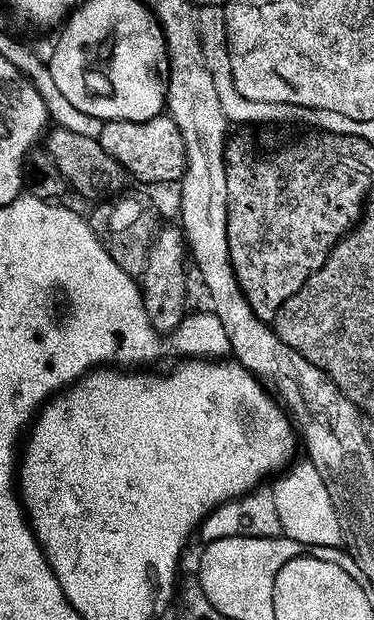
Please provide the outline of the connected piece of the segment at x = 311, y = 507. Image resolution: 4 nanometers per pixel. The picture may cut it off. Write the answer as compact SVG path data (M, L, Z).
M307 459L299 461L290 464L287 472L276 478L277 485L272 486L275 507L279 510L281 532L284 536L310 547L314 545L340 546L343 534L337 512L331 503L331 495L327 495L327 487L323 483L319 471L315 471L313 464Z

